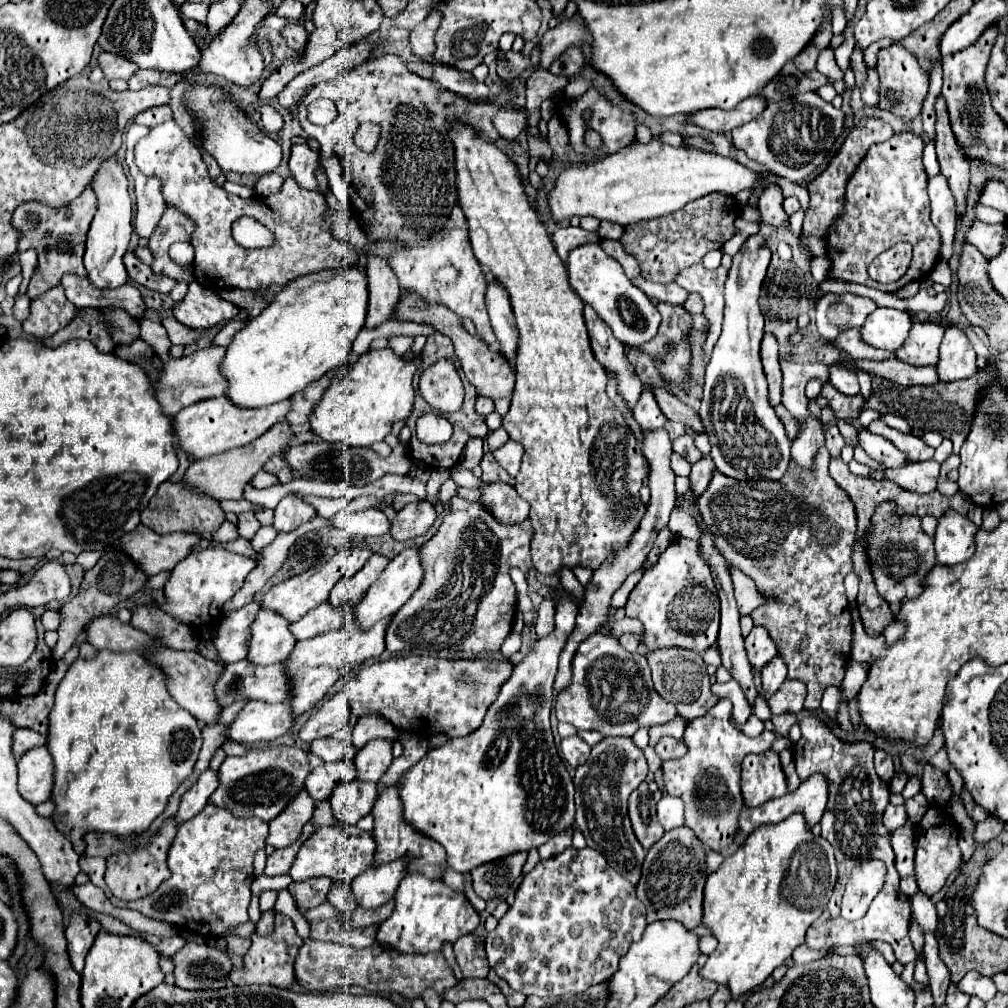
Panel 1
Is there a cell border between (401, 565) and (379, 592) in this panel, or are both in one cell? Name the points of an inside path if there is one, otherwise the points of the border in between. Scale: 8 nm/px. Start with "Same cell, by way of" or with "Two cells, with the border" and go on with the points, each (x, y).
Same cell, by way of (393, 579)

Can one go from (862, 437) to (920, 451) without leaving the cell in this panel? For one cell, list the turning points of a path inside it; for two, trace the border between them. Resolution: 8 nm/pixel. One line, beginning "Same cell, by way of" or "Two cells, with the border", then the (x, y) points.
Two cells, with the border (867, 428), (870, 432), (887, 438), (900, 452), (907, 455), (910, 462)

